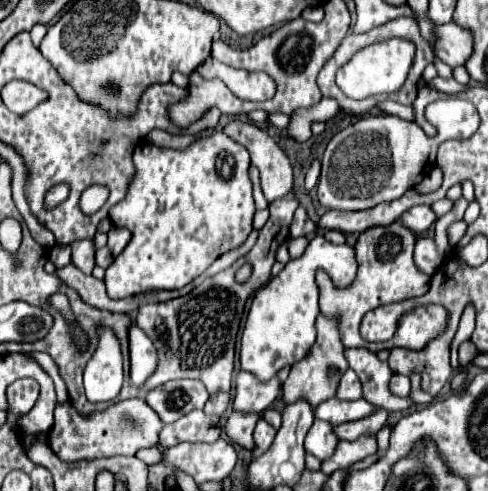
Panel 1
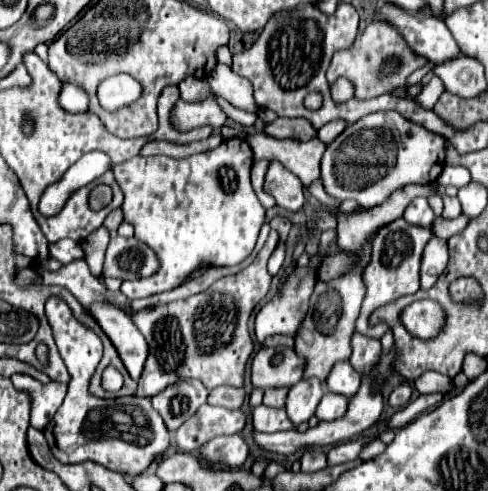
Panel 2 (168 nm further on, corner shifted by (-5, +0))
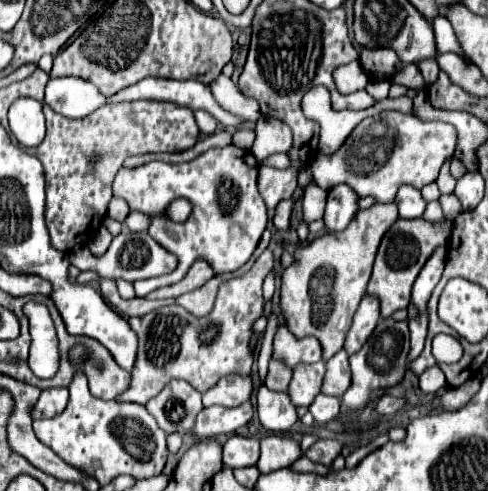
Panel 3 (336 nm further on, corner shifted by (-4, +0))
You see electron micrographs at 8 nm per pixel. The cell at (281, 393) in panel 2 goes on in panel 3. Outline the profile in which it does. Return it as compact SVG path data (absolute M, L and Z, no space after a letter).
M270 359L270 365L268 365L268 375L266 375L266 387L272 389L272 391L288 391L288 385L290 385L290 379L292 379L292 371L286 367L286 363L278 363L278 359Z

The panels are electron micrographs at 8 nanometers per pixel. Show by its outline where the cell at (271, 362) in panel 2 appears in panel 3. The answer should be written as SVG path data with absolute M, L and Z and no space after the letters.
M282 325L274 335L274 357L284 361L288 367L298 363L316 363L322 359L322 347L314 337L292 337L290 331Z

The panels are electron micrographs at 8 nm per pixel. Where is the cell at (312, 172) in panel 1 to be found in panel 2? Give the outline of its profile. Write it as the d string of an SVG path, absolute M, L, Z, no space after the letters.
M249 135L247 143L253 149L255 159L277 159L289 171L293 171L305 187L321 177L321 157L325 143L319 139L297 141L297 139L275 139L267 135Z

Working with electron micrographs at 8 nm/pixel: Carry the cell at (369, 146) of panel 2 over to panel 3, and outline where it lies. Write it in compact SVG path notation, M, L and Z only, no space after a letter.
M384 111L378 117L364 119L348 137L346 145L334 155L318 153L310 163L312 179L322 189L332 189L340 183L350 185L360 197L374 197L378 203L390 203L400 185L410 183L422 189L434 183L440 167L454 155L456 131L448 123L422 123L414 115L400 111Z

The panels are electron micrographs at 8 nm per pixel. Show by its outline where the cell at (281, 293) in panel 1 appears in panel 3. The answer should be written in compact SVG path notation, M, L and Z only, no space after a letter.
M346 185L332 187L328 191L328 203L324 213L324 223L328 231L342 231L358 213L358 193Z

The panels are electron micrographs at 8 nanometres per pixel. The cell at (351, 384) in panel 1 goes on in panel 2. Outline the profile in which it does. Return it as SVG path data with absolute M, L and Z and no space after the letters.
M341 361L333 367L325 385L331 393L341 393L345 397L351 397L361 387L361 375L351 367L349 361Z

